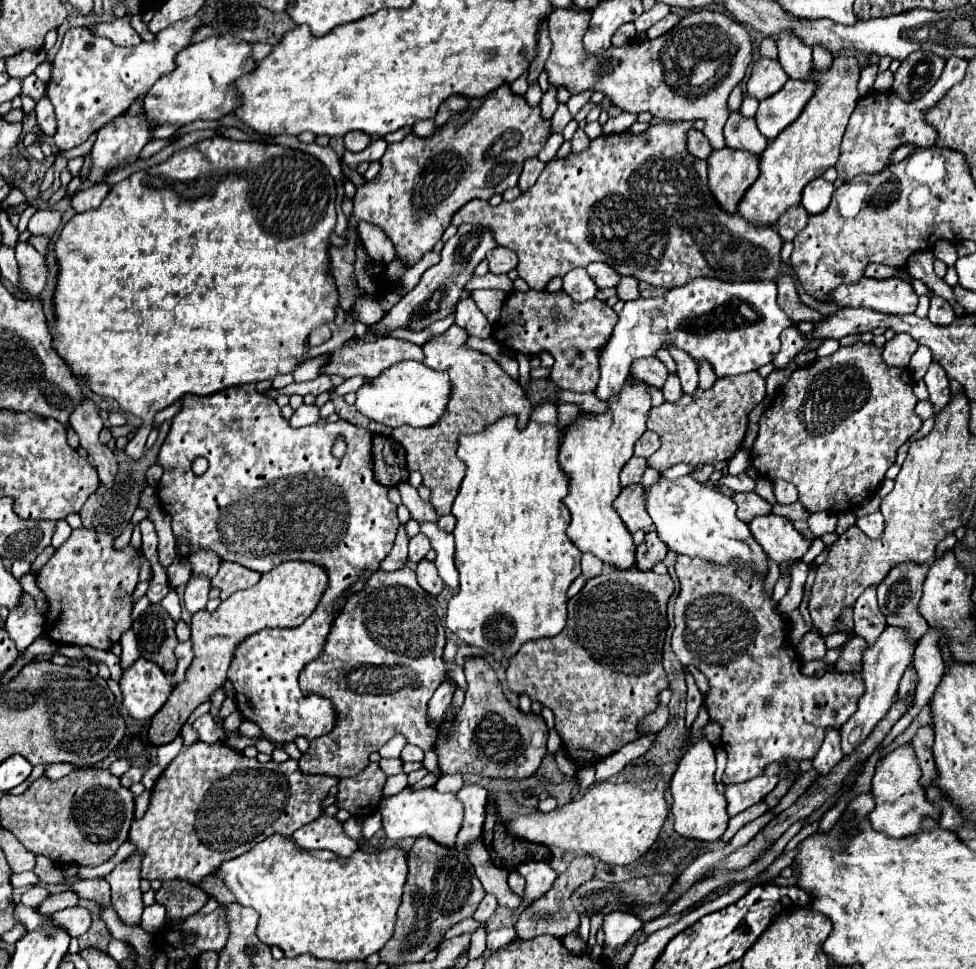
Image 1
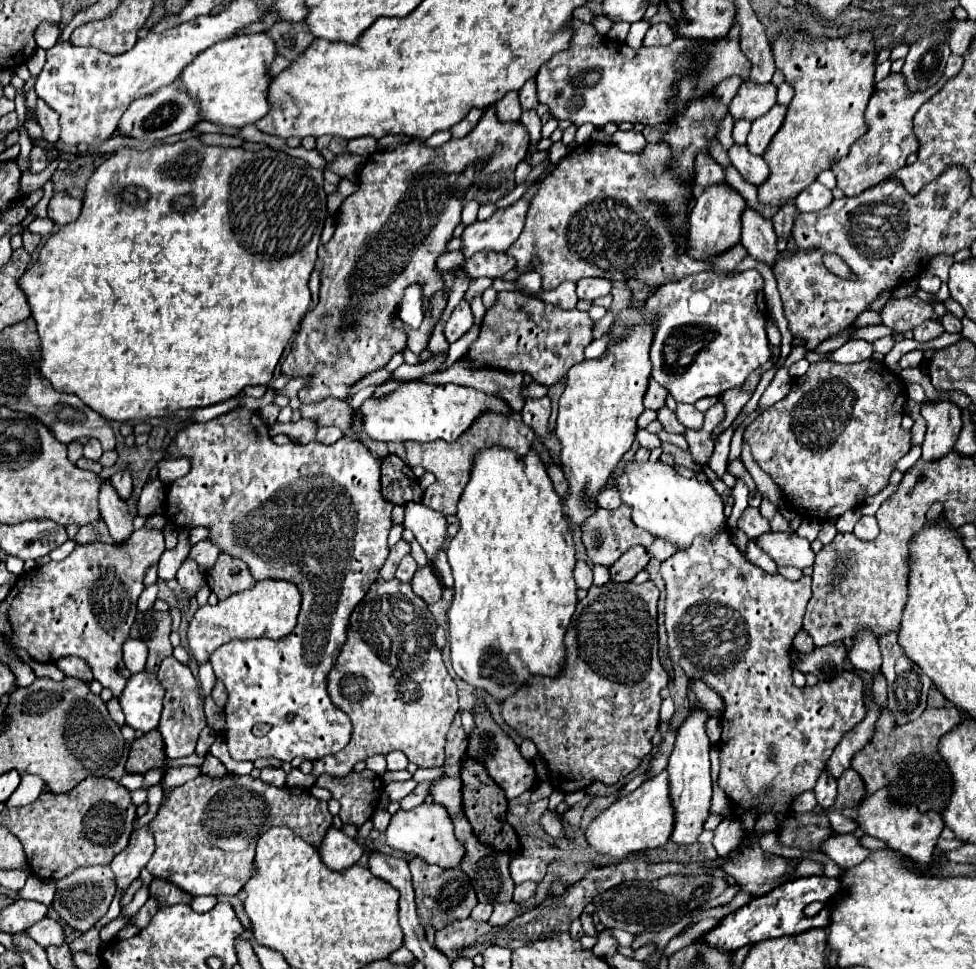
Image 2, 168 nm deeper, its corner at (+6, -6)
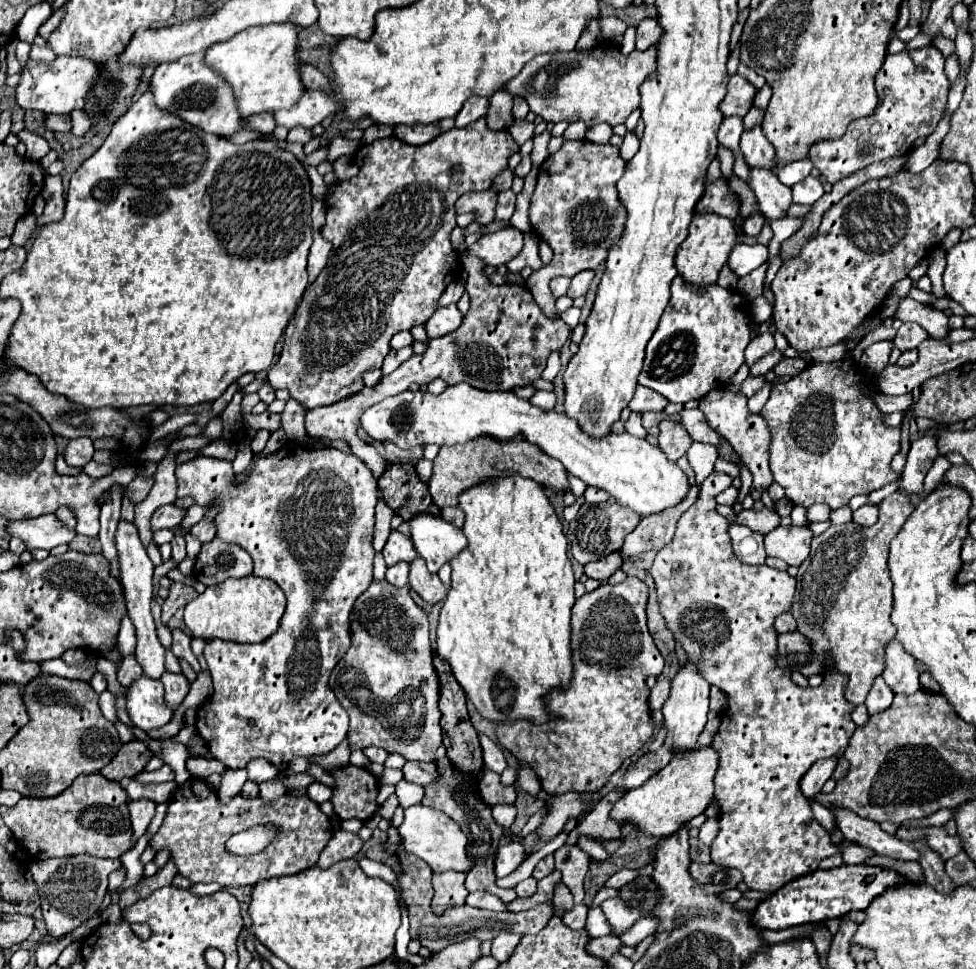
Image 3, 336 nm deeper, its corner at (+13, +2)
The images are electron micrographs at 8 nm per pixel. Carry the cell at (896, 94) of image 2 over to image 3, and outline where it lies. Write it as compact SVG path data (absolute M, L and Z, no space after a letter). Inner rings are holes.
M933 45L887 55L881 71L875 77L875 85L879 89L879 105L873 115L853 121L841 139L815 143L815 147L809 151L809 159L821 171L821 175L825 175L833 185L875 161L885 161L889 157L909 153L917 137L931 135L945 111L947 93L951 87L943 71L943 63L943 53Z

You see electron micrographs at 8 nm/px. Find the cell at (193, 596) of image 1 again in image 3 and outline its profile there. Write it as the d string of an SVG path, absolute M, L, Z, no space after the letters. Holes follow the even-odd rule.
M175 535L173 541L171 541L171 545L173 545L173 561L175 561L175 563L181 563L181 561L187 557L183 535Z

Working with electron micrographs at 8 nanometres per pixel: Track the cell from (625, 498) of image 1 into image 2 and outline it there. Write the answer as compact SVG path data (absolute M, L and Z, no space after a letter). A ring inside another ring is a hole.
M626 505L614 509L614 511L606 511L606 509L596 509L592 513L592 517L588 517L584 521L584 527L580 529L582 531L582 543L584 543L584 549L586 549L586 555L590 559L592 565L604 565L604 567L610 567L624 551L628 551L630 547L634 545L644 545L648 547L654 537L648 535L648 531L640 531L632 519L630 519L630 511Z

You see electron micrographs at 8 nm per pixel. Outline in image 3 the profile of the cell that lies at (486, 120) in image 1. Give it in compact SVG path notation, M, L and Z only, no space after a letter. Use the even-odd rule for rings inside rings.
M481 117L477 119L475 123L471 123L469 127L463 127L463 129L449 129L445 133L441 133L439 137L435 137L433 141L425 143L425 145L407 145L407 143L401 143L399 139L393 139L393 137L387 137L387 139L377 139L373 141L371 145L361 145L359 151L355 153L353 161L355 165L359 167L359 175L343 181L325 201L327 205L327 223L325 227L321 229L321 235L323 239L331 241L333 243L333 249L331 249L331 255L329 255L329 261L325 265L325 269L319 273L319 277L307 287L293 319L289 321L287 329L285 329L285 337L283 337L283 351L279 355L279 361L269 369L269 383L273 389L287 389L291 393L291 397L295 401L299 401L303 407L307 409L313 409L313 407L321 407L321 405L329 405L329 403L335 403L337 399L343 399L343 397L349 397L353 393L357 393L361 387L363 387L363 379L361 375L369 369L381 369L381 363L385 359L385 355L389 353L389 341L395 333L399 331L405 331L405 329L411 329L413 325L423 325L435 311L435 303L437 299L441 297L441 293L445 291L445 287L451 283L451 281L459 281L459 275L461 275L461 263L457 259L457 253L453 251L451 243L449 243L449 235L455 227L455 201L463 195L463 193L469 193L469 191L485 191L491 187L493 179L507 169L507 161L513 153L519 151L519 143L513 141L513 137L509 135L509 131L491 131L487 127L487 119Z

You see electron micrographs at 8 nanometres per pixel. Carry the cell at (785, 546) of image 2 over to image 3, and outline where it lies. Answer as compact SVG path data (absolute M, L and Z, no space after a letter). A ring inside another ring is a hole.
M777 527L777 529L773 529L765 535L765 551L767 551L769 557L779 557L787 565L799 567L799 563L805 561L805 557L809 555L811 539L813 539L813 533L811 533L809 527Z

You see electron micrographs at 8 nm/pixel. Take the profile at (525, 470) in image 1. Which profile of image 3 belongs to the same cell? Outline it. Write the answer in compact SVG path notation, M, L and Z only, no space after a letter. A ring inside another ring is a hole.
M509 475L503 479L489 479L483 483L477 483L475 487L465 489L459 495L459 507L465 513L465 525L463 533L467 537L467 547L451 559L453 569L453 583L447 593L447 599L443 601L443 609L439 615L439 627L437 627L437 655L445 663L451 665L451 671L459 685L465 689L471 703L477 707L477 711L491 719L491 721L513 721L513 719L529 719L533 723L543 723L551 715L543 709L543 695L547 695L553 687L567 687L571 679L571 647L569 647L569 621L571 621L571 605L575 603L575 577L571 569L571 561L567 557L567 539L563 535L563 525L559 521L559 515L555 513L551 501L543 493L543 487L533 479L521 479L519 475Z

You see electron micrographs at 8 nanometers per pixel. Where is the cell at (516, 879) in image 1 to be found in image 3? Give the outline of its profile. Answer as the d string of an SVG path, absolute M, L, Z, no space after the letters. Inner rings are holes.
M529 877L529 879L521 881L521 883L515 887L517 897L529 897L529 895L533 895L533 891L535 891L535 889L537 889L537 881L535 881L533 877Z

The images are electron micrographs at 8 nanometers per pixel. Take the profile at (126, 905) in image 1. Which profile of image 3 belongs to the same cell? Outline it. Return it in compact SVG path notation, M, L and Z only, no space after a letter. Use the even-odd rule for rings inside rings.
M147 799L139 801L129 801L129 811L131 811L131 827L133 827L133 839L137 841L149 827L153 815L155 815L155 803Z

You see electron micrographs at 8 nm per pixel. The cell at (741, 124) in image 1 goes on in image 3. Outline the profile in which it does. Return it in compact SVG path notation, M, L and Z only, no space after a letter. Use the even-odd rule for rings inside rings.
M749 167L749 187L753 189L759 209L771 217L785 217L787 207L791 205L791 189L783 185L771 169Z

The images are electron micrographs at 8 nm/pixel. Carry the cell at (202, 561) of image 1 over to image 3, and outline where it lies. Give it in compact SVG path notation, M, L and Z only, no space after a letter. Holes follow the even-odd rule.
M199 521L197 525L191 527L189 531L197 541L201 543L209 543L213 537L215 537L215 527L213 527L213 521Z

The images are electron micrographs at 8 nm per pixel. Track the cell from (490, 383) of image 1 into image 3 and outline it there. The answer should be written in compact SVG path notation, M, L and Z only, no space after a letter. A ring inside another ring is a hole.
M479 435L477 439L471 439L469 443L459 443L459 445L451 445L451 447L443 445L433 461L433 475L427 483L427 487L429 487L433 503L439 509L443 509L443 507L457 505L457 495L461 491L469 489L471 485L477 485L487 479L513 475L513 473L519 473L523 477L531 477L537 483L549 485L557 491L569 489L569 483L565 477L565 467L557 459L543 453L537 445L527 443L521 437L515 437L507 443L501 443L489 435Z

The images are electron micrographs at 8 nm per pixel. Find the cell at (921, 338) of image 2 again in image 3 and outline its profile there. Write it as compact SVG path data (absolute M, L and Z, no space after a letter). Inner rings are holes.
M903 323L899 327L893 343L895 343L895 347L899 351L907 351L907 349L915 349L925 339L929 339L929 333L921 325L917 325L917 323Z

